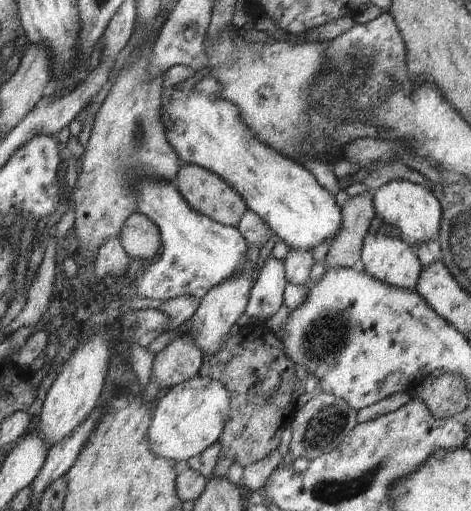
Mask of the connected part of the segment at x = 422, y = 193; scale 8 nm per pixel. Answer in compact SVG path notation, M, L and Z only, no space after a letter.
M407 180L388 181L372 192L372 203L374 214L383 218L383 228L399 236L412 250L416 244L438 237L441 207L429 189Z

